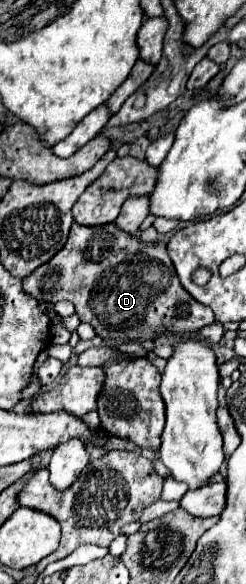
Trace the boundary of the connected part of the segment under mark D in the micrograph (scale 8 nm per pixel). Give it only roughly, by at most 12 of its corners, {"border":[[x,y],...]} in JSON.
{"border":[[73,224],[23,278],[105,342],[197,332],[163,242]]}

